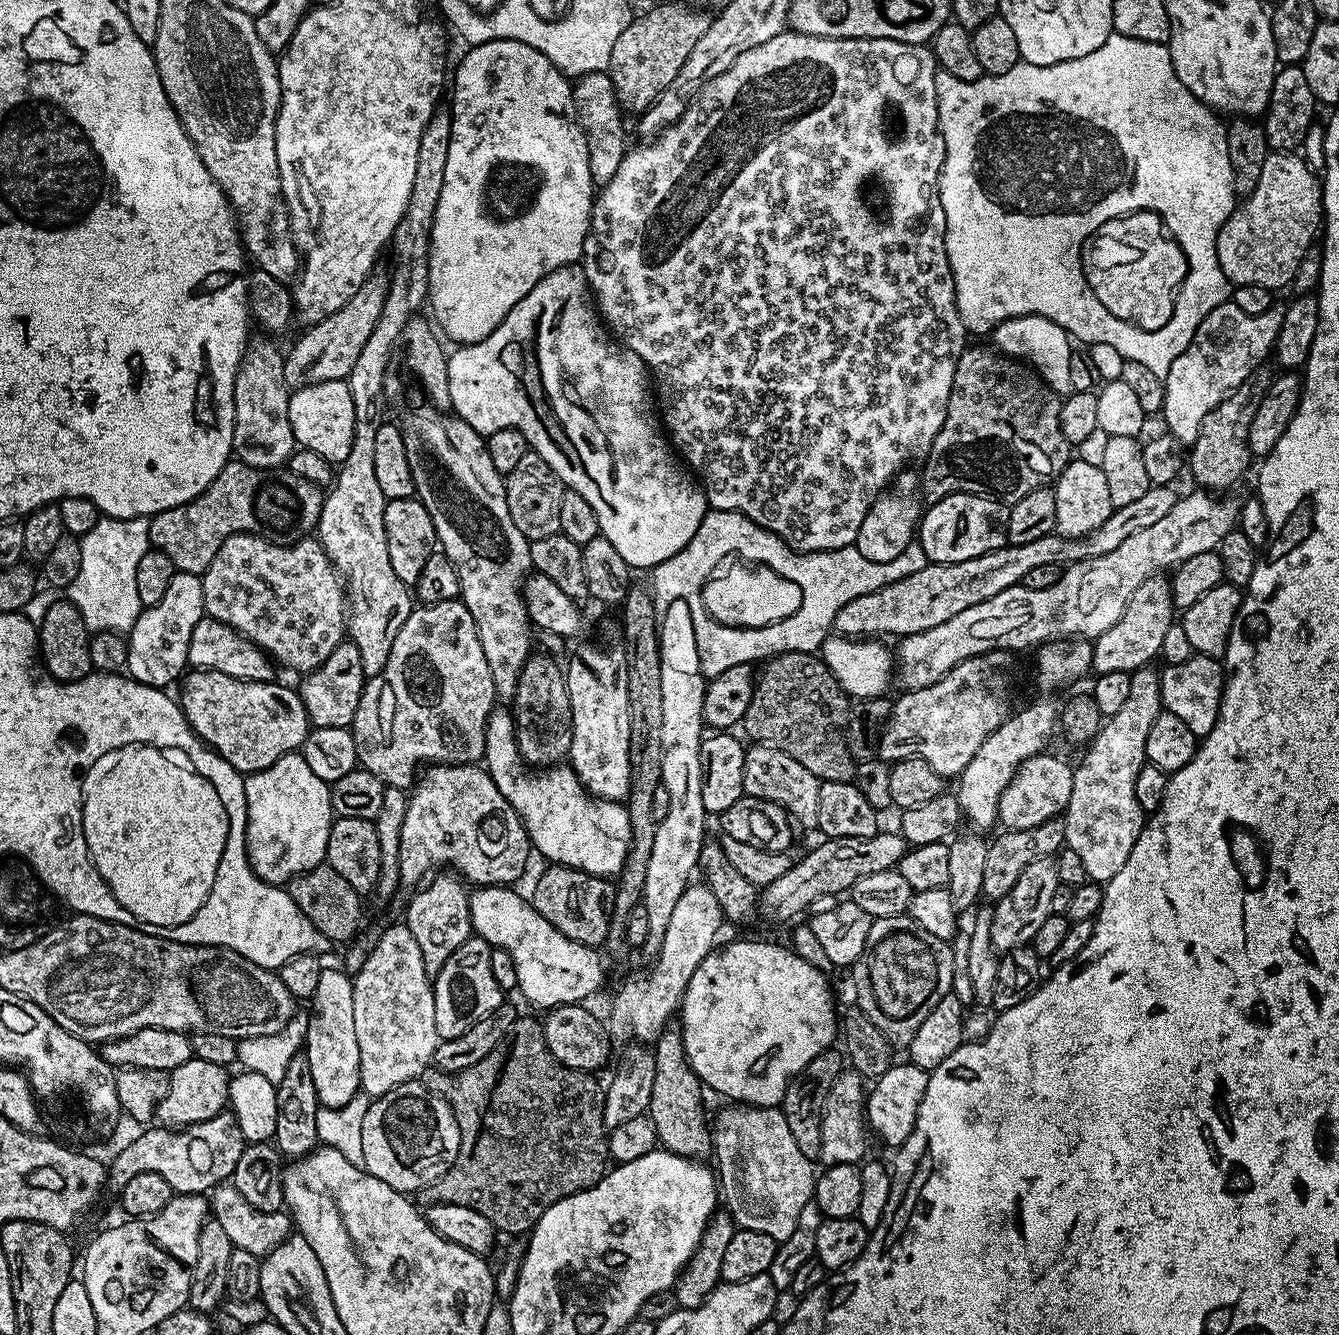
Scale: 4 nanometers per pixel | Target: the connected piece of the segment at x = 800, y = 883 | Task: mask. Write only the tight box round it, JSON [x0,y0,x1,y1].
[758,830,906,921]

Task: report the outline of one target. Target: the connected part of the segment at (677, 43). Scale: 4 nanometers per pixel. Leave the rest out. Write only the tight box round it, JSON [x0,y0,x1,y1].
[607,4,713,114]

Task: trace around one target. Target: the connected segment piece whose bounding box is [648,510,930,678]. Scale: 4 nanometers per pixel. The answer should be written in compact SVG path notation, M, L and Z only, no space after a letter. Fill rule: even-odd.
M710 510L702 518L702 526L698 526L694 538L687 547L651 569L652 578L648 582L648 588L658 616L664 614L673 601L682 600L689 604L700 659L699 671L705 677L711 678L722 674L722 670L730 670L730 666L755 665L756 660L764 662L780 655L781 652L815 653L823 649L824 642L830 635L829 629L833 627L835 616L842 606L851 599L858 598L859 595L870 594L922 570L929 562L925 551L914 540L906 546L906 550L900 552L897 558L885 564L870 562L870 558L866 558L854 546L834 548L830 552L796 552L781 536L768 532L740 512ZM736 548L740 548L744 556L756 560L768 560L778 572L796 580L802 586L804 602L802 602L802 610L794 618L768 630L738 632L740 626L736 626L736 622L720 620L713 615L703 596L705 583L710 577L708 570L714 568L714 562L726 550L736 550Z

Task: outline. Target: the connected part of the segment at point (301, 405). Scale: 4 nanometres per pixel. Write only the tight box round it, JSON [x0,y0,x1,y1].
[289,380,354,466]

